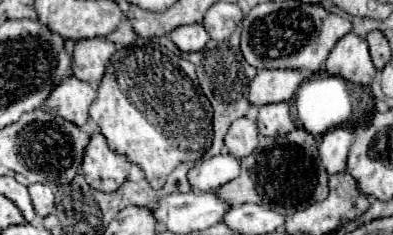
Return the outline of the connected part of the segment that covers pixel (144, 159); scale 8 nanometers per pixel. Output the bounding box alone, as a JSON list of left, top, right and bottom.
[89,43,213,189]

